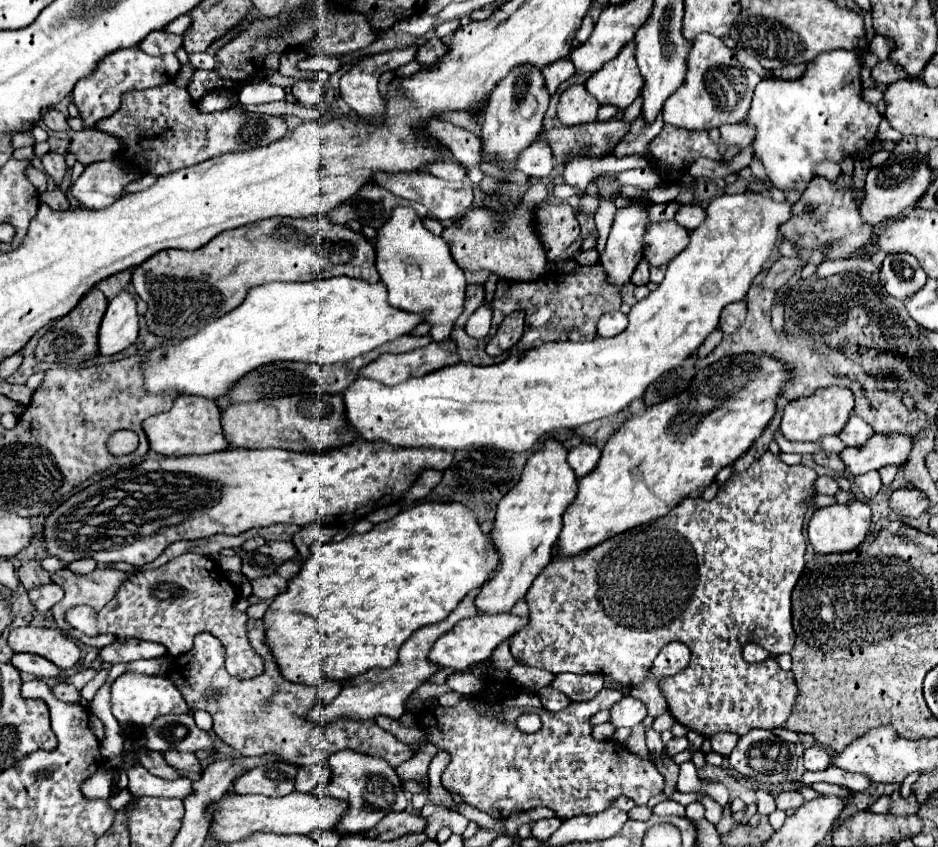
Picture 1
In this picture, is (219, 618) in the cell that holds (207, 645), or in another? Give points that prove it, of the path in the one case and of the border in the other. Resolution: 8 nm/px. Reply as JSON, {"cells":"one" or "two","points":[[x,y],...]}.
{"cells":"two","points":[[182,655],[189,652],[189,649],[192,649],[194,638],[198,634],[205,632],[212,634],[222,643],[225,650],[225,667]]}

